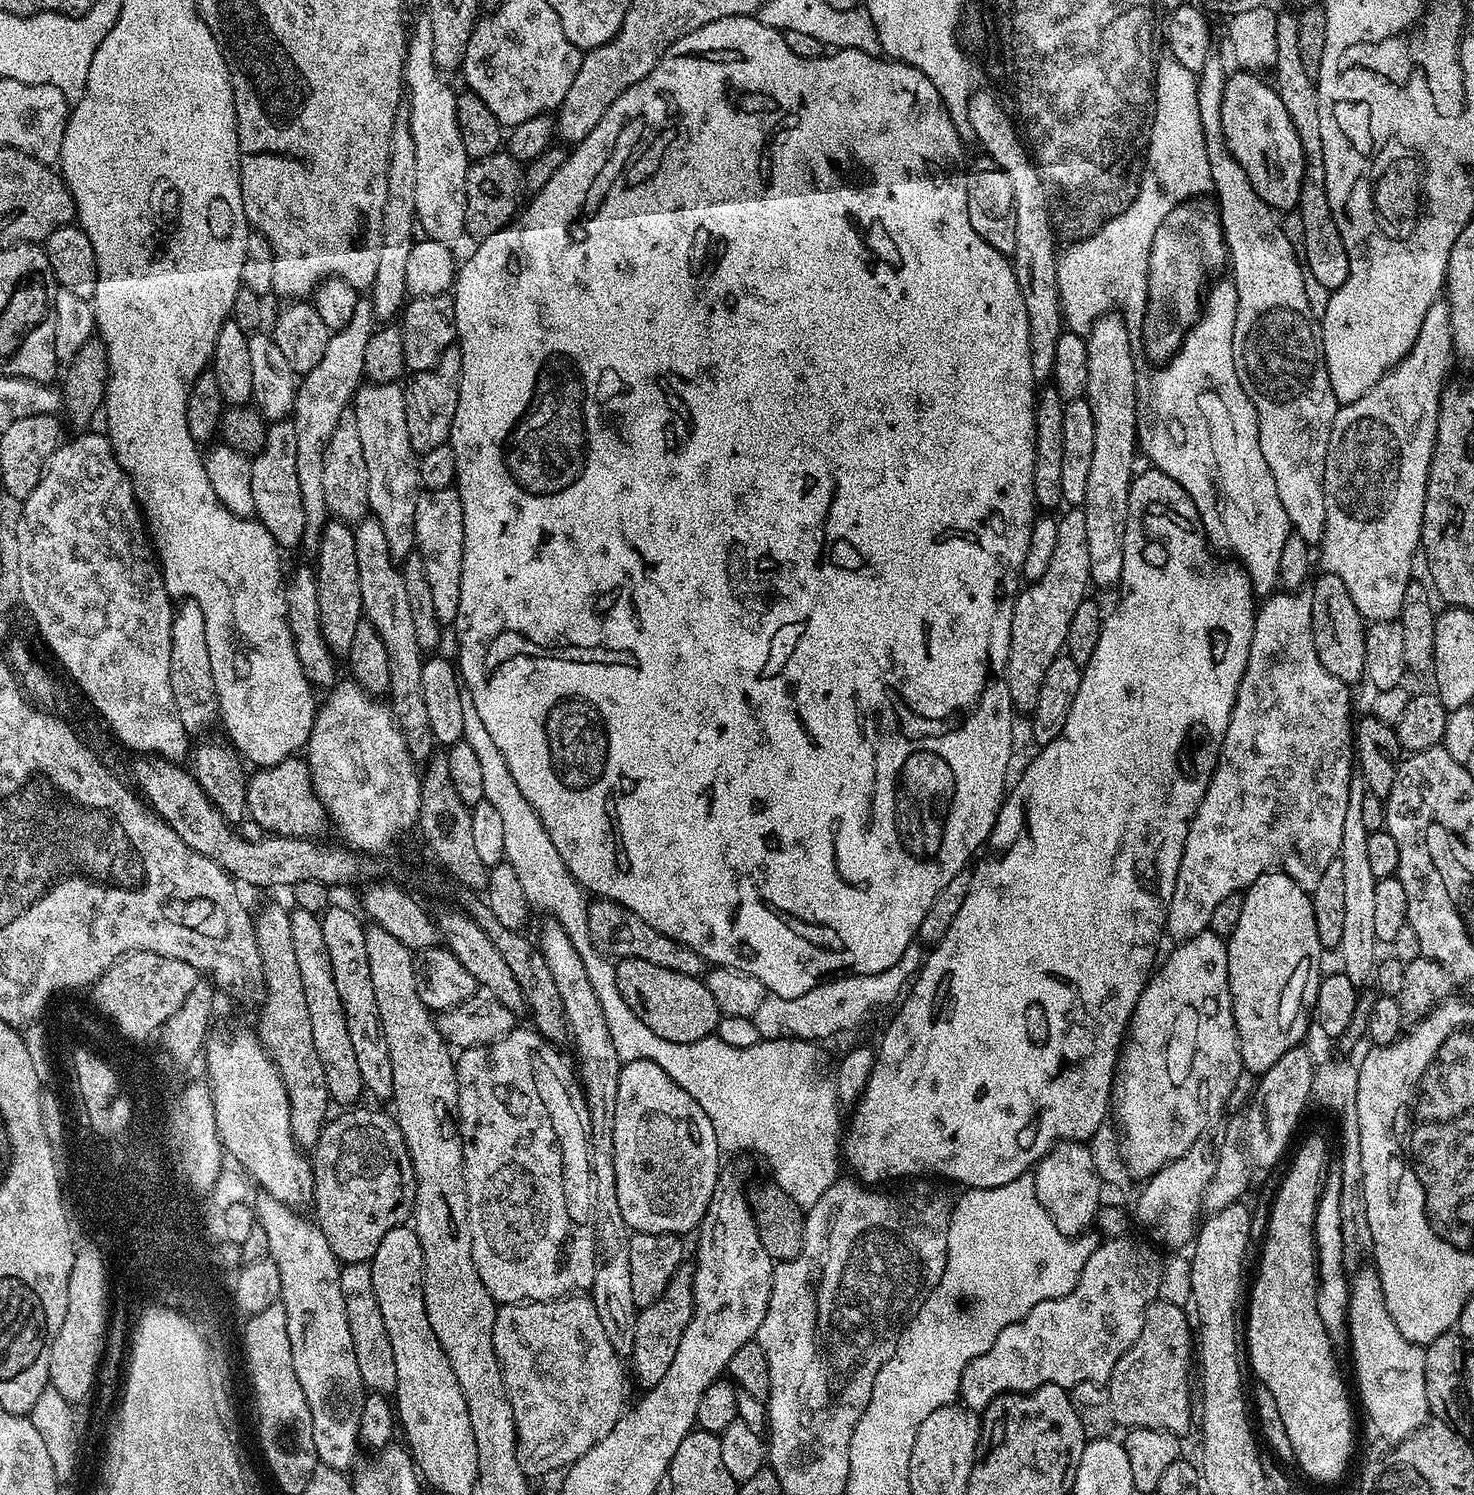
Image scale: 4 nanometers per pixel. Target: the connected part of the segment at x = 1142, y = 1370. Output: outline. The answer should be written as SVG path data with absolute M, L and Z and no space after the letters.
M1163 1298L1153 1300L1144 1312L1142 1330L1138 1334L1134 1346L1130 1346L1130 1350L1126 1350L1126 1354L1122 1354L1122 1358L1118 1358L1106 1385L1117 1425L1123 1426L1125 1429L1149 1428L1150 1430L1166 1430L1184 1434L1191 1418L1192 1421L1194 1418L1192 1396L1188 1393L1188 1367L1191 1364L1193 1367L1194 1328L1190 1323L1189 1313L1187 1316L1178 1305L1171 1304L1170 1301L1163 1300Z

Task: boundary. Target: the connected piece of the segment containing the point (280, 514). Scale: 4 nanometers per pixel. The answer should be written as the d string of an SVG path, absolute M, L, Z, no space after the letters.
M291 419L279 420L268 424L268 433L264 449L251 457L252 469L250 470L250 490L254 493L254 516L266 530L270 530L270 538L279 544L281 549L288 550L301 543L304 538L305 511L302 510L302 490L298 490L298 434L294 430Z

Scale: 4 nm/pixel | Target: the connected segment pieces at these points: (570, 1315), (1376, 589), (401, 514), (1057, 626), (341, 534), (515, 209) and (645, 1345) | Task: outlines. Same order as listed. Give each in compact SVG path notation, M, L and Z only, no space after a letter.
M573 1294L558 1300L529 1300L518 1304L501 1304L496 1309L494 1318L494 1350L500 1363L500 1369L504 1375L504 1385L510 1398L510 1406L514 1412L514 1426L516 1427L516 1453L520 1459L520 1465L524 1468L525 1476L535 1478L539 1472L552 1472L555 1468L567 1469L573 1464L590 1446L594 1446L618 1422L618 1418L625 1411L624 1404L624 1368L621 1357L616 1355L614 1346L610 1346L610 1338L606 1338L606 1330L602 1328L602 1318L598 1318L598 1310L591 1298L584 1294Z
M1438 298L1426 310L1426 318L1422 318L1422 326L1418 330L1418 338L1414 338L1414 346L1410 346L1401 360L1396 363L1396 367L1391 372L1378 381L1362 398L1358 398L1349 404L1342 404L1337 407L1336 417L1330 430L1330 442L1328 443L1328 453L1326 454L1326 470L1324 471L1324 501L1326 502L1326 526L1324 527L1324 537L1320 539L1318 545L1318 564L1324 572L1333 572L1338 578L1342 578L1347 583L1350 590L1350 598L1358 606L1362 614L1370 614L1372 620L1394 620L1397 619L1402 610L1402 598L1406 594L1408 585L1413 579L1412 559L1418 556L1421 551L1420 527L1424 521L1424 503L1428 497L1428 471L1432 461L1432 451L1436 449L1436 427L1438 426L1438 414L1440 413L1440 394L1446 387L1444 379L1448 376L1448 367L1454 364L1454 353L1452 351L1452 331L1450 330L1450 310L1447 299Z
M361 383L354 397L354 415L358 422L358 438L362 441L362 458L366 458L368 471L368 507L371 515L382 526L382 534L386 534L386 546L390 546L393 560L402 562L407 556L413 555L416 546L414 510L418 510L418 498L422 491L418 453L410 446L410 434L406 434L403 387L399 383Z
M1072 506L1068 513L1057 519L1058 542L1050 566L1042 578L1021 587L1012 611L1010 626L1010 654L1004 671L1004 681L1010 690L1015 711L1031 714L1036 709L1038 694L1042 690L1042 678L1054 658L1065 651L1066 630L1070 630L1070 618L1074 610L1089 595L1090 550L1086 546L1086 514L1083 507Z
M329 519L320 535L320 545L314 554L318 614L326 646L337 658L347 658L354 633L362 622L362 589L358 583L358 554L354 551L354 528L342 520Z
M501 150L493 156L475 161L469 167L466 178L465 233L469 237L472 235L473 241L479 242L513 223L514 217L522 208L520 196L524 195L524 168L521 161L509 156L507 151Z
M682 1266L670 1278L666 1290L650 1306L639 1309L634 1330L634 1350L630 1363L636 1367L640 1376L659 1378L670 1370L670 1362L674 1362L674 1354L678 1354L678 1342L682 1342L682 1334L692 1317L692 1274L693 1269Z

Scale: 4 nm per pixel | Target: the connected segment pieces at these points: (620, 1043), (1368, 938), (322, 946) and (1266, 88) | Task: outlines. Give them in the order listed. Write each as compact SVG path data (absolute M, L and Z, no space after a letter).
M466 690L462 691L462 722L463 740L470 742L482 769L484 798L490 802L490 806L494 806L494 810L498 810L502 818L506 841L504 859L518 873L529 905L535 911L537 908L540 912L548 912L544 914L557 920L562 930L566 930L574 950L578 950L582 966L586 966L586 978L590 978L590 986L594 986L594 995L598 997L598 1006L602 1006L606 1027L610 1030L610 1042L614 1042L614 1050L618 1052L620 1061L629 1064L635 1060L649 1060L662 1066L662 1070L666 1070L666 1074L674 1078L674 1082L678 1082L678 1086L682 1086L682 1090L686 1090L686 1094L690 1094L694 1102L702 1106L702 1110L706 1110L706 1118L710 1118L710 1126L714 1126L714 1138L718 1138L721 1153L753 1152L761 1156L765 1166L772 1171L771 1183L786 1190L786 1194L790 1194L790 1198L794 1198L800 1208L812 1208L814 1202L818 1202L818 1198L822 1198L822 1194L826 1194L826 1190L830 1190L830 1186L841 1175L840 1164L842 1168L842 1105L836 1098L835 1083L829 1073L828 1076L824 1073L824 1060L816 1049L819 1047L811 1040L760 1040L757 1044L740 1049L727 1045L716 1034L696 1044L666 1042L666 1038L658 1038L658 1034L654 1034L654 1030L650 1030L650 1026L646 1026L646 1022L642 1022L638 1014L626 1006L622 994L618 994L616 964L609 957L600 955L590 942L589 897L572 877L570 870L566 870L566 862L562 862L562 854L558 854L554 842L550 842L550 834L546 834L546 826L542 826L538 814L534 814L534 806L530 806L522 790L518 790L506 766L506 758L502 758L502 750L498 750L498 745L491 740L482 718L478 718L474 698L470 698Z
M1353 779L1350 786L1350 802L1346 802L1346 818L1342 825L1342 846L1339 859L1342 862L1342 878L1344 880L1344 928L1342 942L1338 949L1340 955L1339 967L1358 986L1373 975L1378 963L1376 948L1378 941L1374 934L1374 886L1377 879L1374 870L1370 870L1370 854L1367 853L1368 837L1370 833L1362 822L1362 798L1365 794L1364 781Z
M293 907L290 912L290 931L294 938L294 955L298 962L298 970L302 977L302 990L306 993L306 1010L310 1010L310 1027L312 1033L314 1033L314 1050L318 1050L318 1059L322 1062L322 1070L326 1074L326 1086L328 1087L328 1099L329 1101L335 1102L336 1100L340 1106L352 1106L357 1103L356 1100L359 1096L362 1096L364 1092L364 1083L362 1082L362 1074L358 1070L358 1061L356 1061L354 1055L354 1046L350 1043L350 1034L346 1030L346 1014L342 1014L342 998L338 998L338 986L334 986L334 970L330 968L330 953L326 950L326 942L322 939L322 922L320 916L317 913L311 912L310 910L302 910L298 907Z
M1236 70L1225 80L1224 93L1220 95L1222 134L1230 154L1246 170L1258 198L1283 214L1287 208L1299 205L1304 151L1302 142L1298 142L1298 130L1294 130L1294 122L1290 122L1275 87L1256 76L1259 75L1252 70Z

